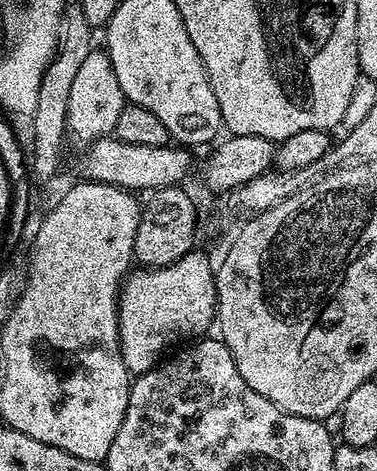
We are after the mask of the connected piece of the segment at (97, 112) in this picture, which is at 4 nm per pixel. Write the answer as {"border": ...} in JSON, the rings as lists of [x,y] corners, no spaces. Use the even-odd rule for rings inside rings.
{"border":[[[93,47],[89,56],[81,63],[73,88],[69,94],[69,111],[67,112],[67,133],[83,147],[114,134],[117,119],[121,115],[125,98],[121,91],[121,83],[117,83],[117,71],[113,71],[113,63],[109,59],[106,48]]]}

